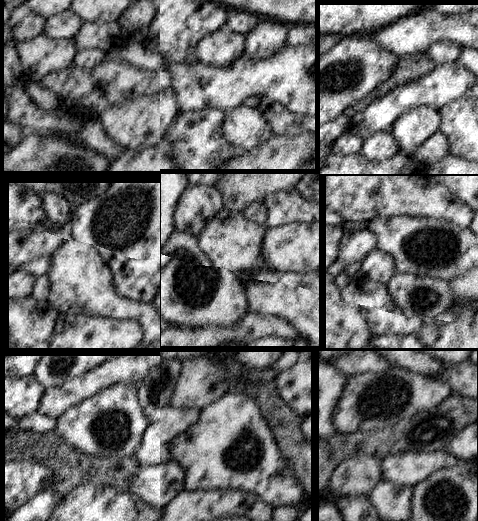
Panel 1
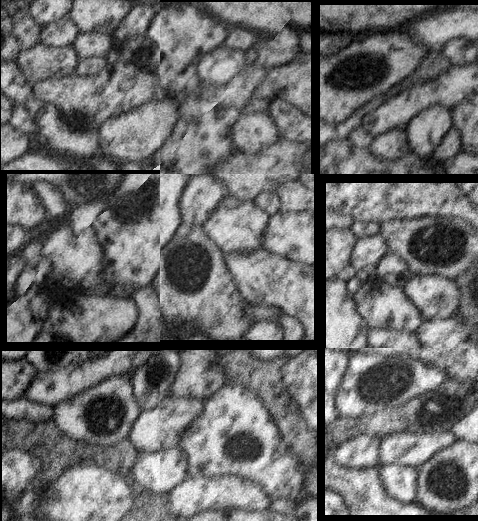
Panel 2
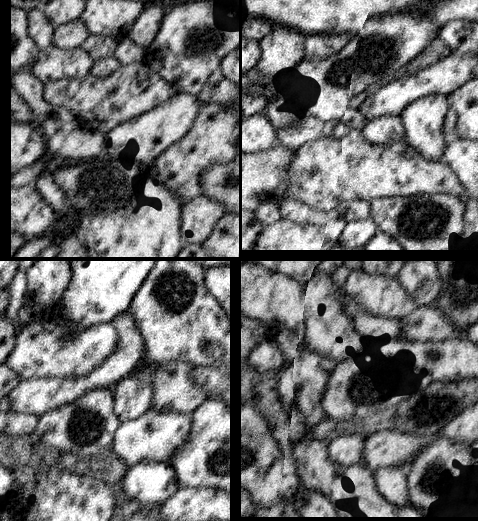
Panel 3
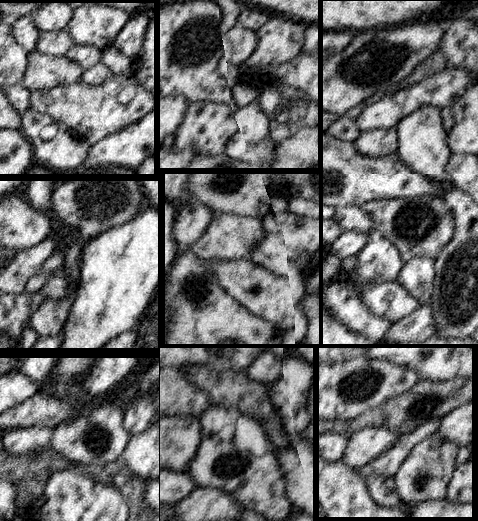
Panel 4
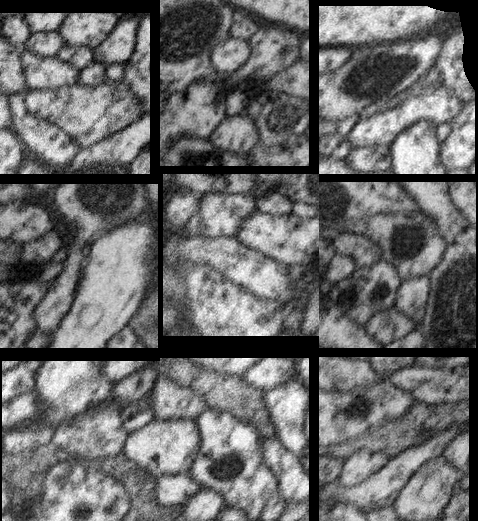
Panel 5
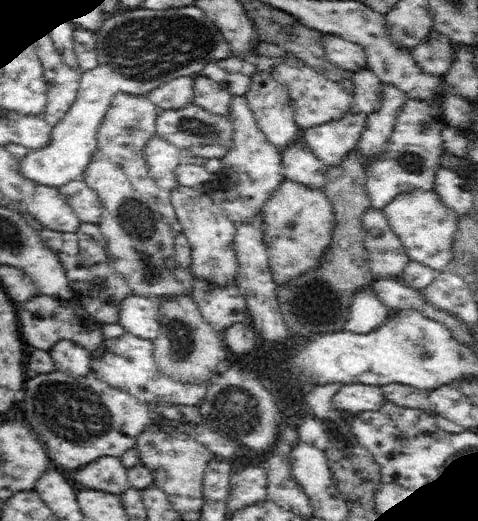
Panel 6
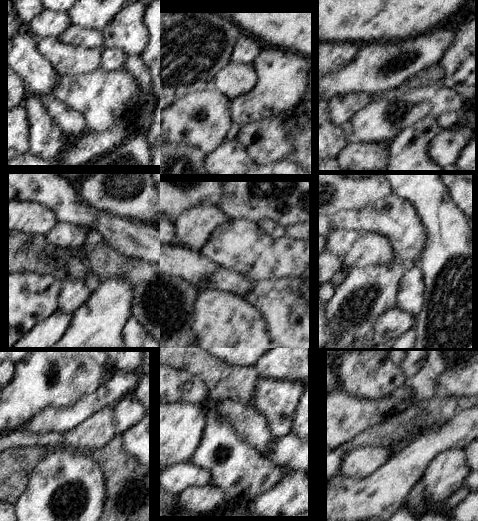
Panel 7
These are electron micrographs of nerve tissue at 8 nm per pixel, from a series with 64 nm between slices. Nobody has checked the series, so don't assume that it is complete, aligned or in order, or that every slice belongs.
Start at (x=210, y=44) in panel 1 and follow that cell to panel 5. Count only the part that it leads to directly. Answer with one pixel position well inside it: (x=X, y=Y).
(x=228, y=56)

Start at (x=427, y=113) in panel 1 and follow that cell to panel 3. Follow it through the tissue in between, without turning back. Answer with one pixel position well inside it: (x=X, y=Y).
(x=423, y=120)

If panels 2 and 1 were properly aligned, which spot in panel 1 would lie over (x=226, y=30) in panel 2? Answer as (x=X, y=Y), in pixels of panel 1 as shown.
(x=226, y=14)

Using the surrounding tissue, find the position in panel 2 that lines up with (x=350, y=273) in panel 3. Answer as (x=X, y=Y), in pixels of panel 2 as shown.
(x=360, y=287)

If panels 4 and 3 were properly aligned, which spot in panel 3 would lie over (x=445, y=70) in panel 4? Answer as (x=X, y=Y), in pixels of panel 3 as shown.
(x=448, y=60)

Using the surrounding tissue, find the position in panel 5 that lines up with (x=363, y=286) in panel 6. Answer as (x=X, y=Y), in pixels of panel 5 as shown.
(x=155, y=367)

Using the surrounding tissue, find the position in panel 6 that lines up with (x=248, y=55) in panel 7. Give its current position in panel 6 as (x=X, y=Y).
(x=43, y=357)

